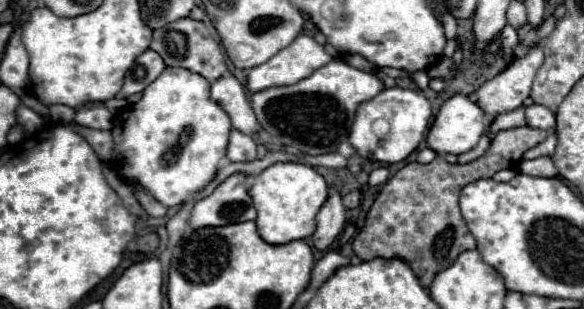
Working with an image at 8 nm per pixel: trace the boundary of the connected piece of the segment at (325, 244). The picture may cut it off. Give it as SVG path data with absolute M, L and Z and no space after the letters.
M335 192L327 198L323 208L317 214L317 230L313 234L313 244L317 250L327 250L331 242L339 236L347 220L345 206L341 202L341 194Z

